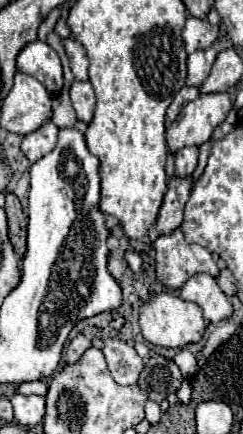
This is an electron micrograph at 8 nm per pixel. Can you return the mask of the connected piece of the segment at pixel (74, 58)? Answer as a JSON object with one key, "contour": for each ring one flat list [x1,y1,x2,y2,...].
{"contour":[[67,38,67,40,63,40,63,46,65,46,65,52,71,60,71,70,75,74,75,80,87,80,89,78,87,76,89,62,87,62,87,56,85,56,85,50,83,50,81,42,75,42,73,38]]}

